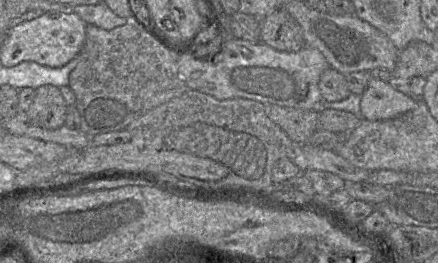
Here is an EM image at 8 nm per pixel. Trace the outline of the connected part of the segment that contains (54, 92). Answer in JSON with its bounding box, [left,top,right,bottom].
[26,85,67,129]

